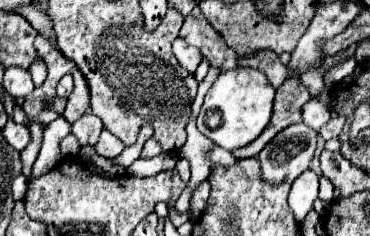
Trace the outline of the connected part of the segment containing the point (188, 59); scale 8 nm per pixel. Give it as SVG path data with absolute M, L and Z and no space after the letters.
M178 37L178 39L172 43L172 51L174 51L174 57L178 59L178 63L180 63L182 67L186 67L190 73L194 73L196 67L200 65L200 61L202 61L202 53L200 53L196 47L188 45L182 37Z

